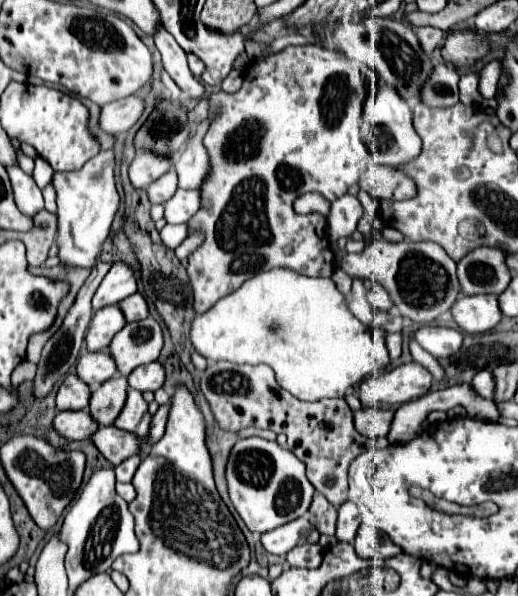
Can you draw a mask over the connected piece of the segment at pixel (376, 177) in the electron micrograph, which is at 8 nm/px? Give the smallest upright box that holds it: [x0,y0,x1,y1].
[361,164,415,200]

